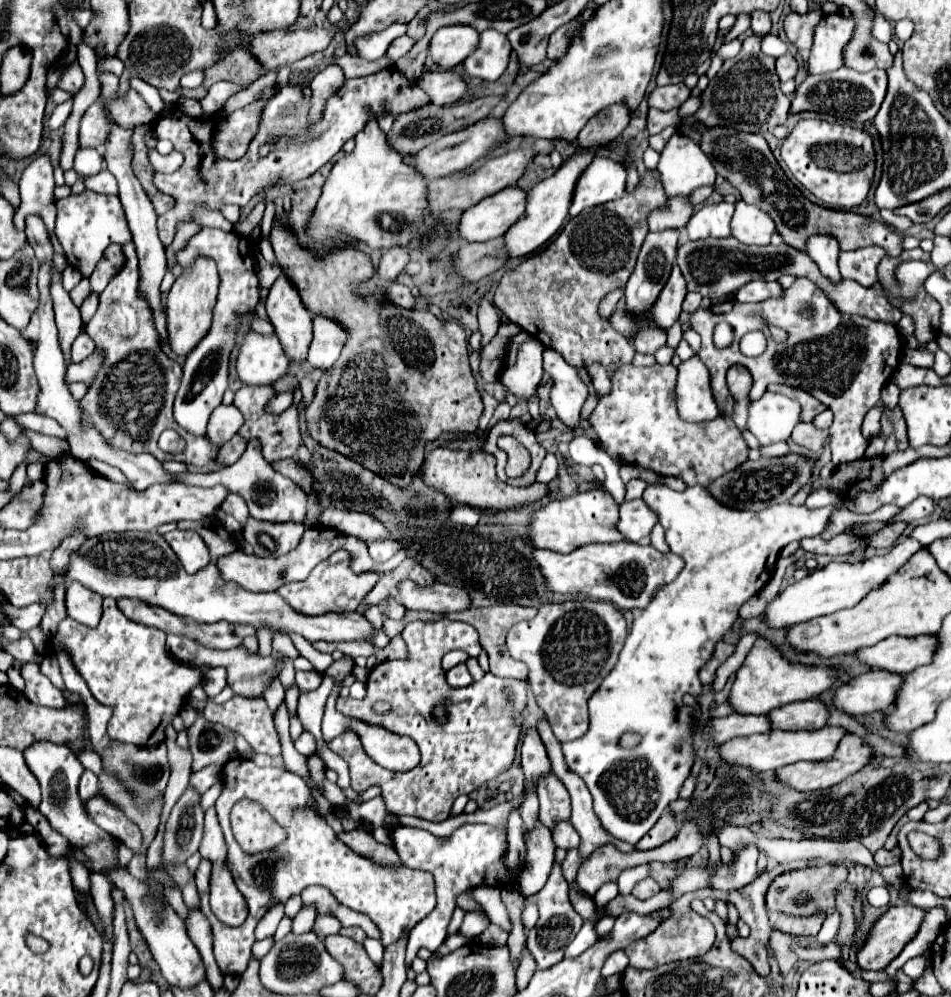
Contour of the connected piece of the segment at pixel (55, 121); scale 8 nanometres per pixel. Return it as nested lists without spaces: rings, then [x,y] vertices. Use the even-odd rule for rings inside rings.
[[[67,100],[67,102],[59,104],[59,106],[55,106],[55,110],[53,110],[51,118],[47,120],[47,124],[49,124],[49,128],[51,128],[51,130],[57,130],[57,128],[61,128],[61,126],[65,124],[67,116],[71,114],[71,104],[73,104],[73,100]]]

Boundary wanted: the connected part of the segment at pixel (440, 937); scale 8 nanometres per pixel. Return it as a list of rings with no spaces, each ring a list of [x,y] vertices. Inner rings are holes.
[[[463,824],[457,828],[447,842],[441,842],[437,836],[433,836],[427,830],[421,828],[409,828],[401,826],[397,832],[393,832],[393,846],[403,860],[405,866],[417,868],[417,870],[427,870],[435,876],[435,891],[437,903],[435,910],[423,918],[409,936],[407,942],[407,964],[417,956],[419,948],[429,948],[435,952],[443,940],[447,938],[447,926],[455,910],[455,898],[463,894],[465,890],[479,888],[479,886],[507,886],[511,884],[511,872],[507,864],[507,830],[499,830],[487,824]]]

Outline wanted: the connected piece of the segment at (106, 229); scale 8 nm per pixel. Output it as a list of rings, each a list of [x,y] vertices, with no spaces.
[[[83,190],[81,194],[57,200],[55,206],[57,206],[57,226],[55,226],[57,240],[61,242],[69,264],[77,266],[83,278],[91,276],[95,264],[103,256],[103,250],[111,244],[111,236],[113,236],[113,242],[117,244],[125,244],[131,240],[131,232],[123,214],[123,206],[117,196]]]

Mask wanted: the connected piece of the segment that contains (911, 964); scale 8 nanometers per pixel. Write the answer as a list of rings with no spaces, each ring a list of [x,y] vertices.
[[[917,956],[917,958],[911,958],[905,966],[903,966],[903,972],[907,974],[907,976],[911,976],[913,980],[917,980],[917,978],[921,978],[923,974],[925,974],[925,970],[927,970],[927,960],[923,958],[923,956]]]

